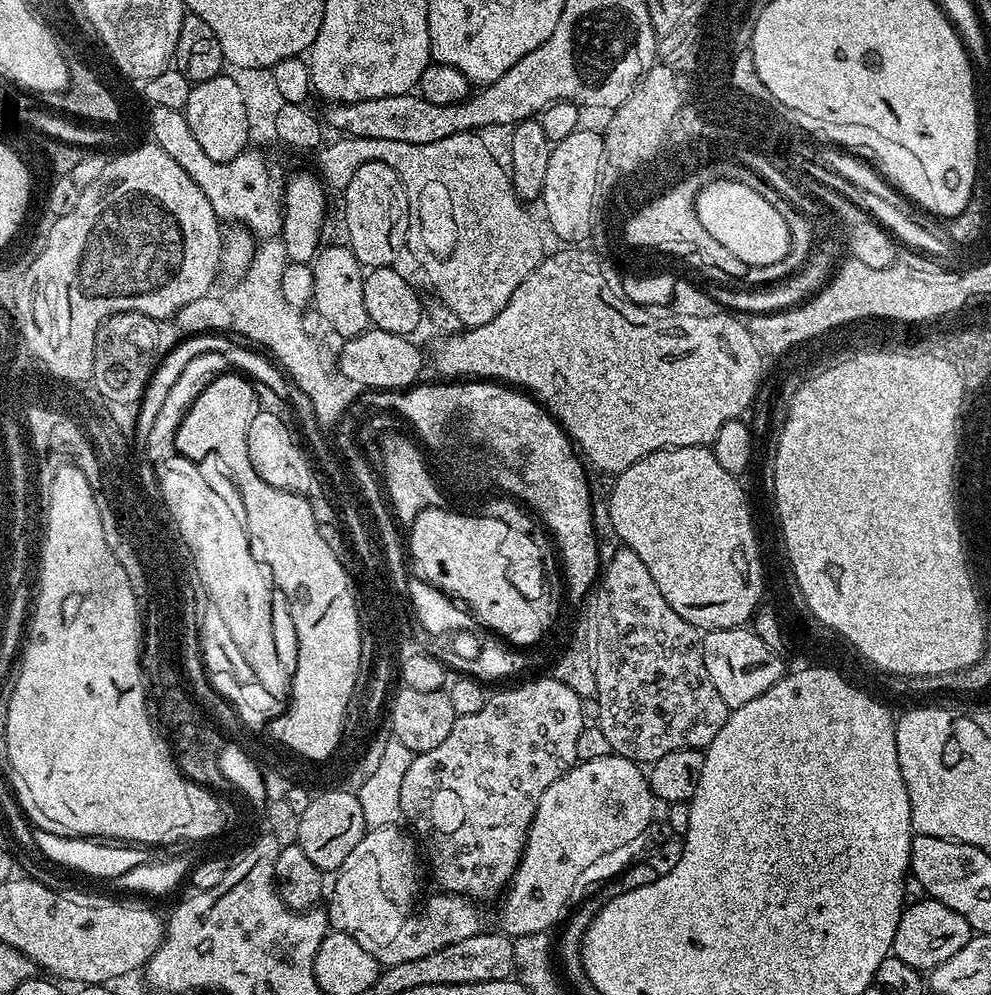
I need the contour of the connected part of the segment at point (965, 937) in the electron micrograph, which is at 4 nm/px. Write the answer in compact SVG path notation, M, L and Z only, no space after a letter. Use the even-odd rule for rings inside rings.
M927 898L917 905L905 907L900 913L898 930L894 930L891 955L902 958L906 966L931 970L958 954L973 935L972 927L966 918L962 918L962 914L950 910L950 906L942 902Z

